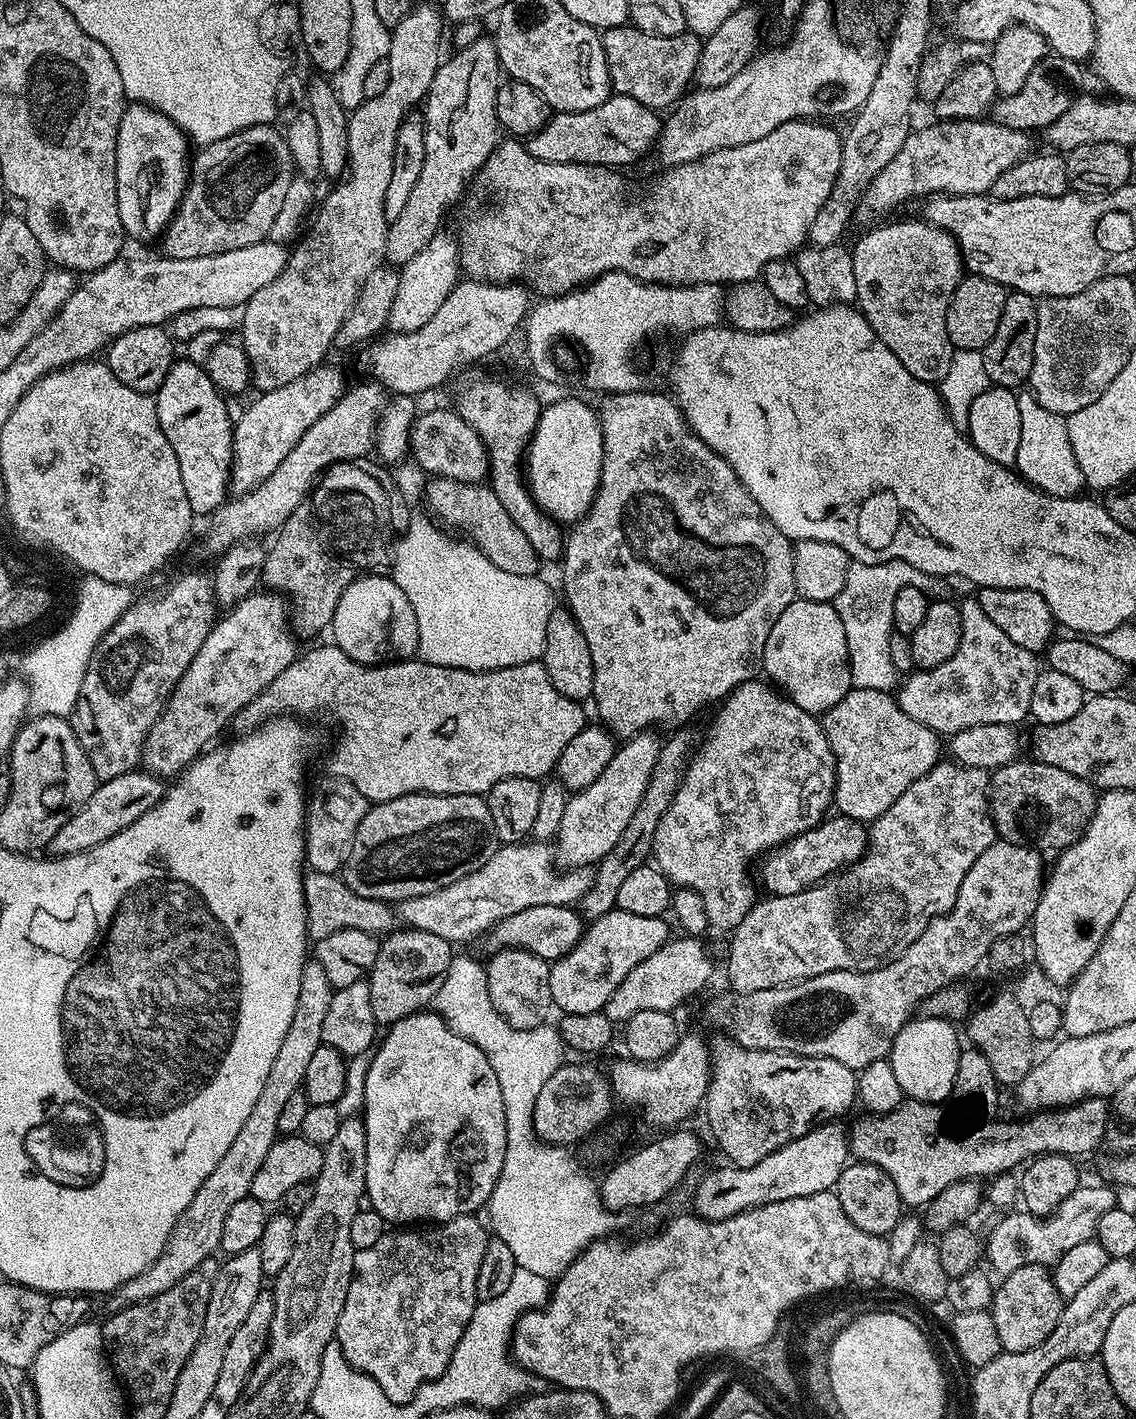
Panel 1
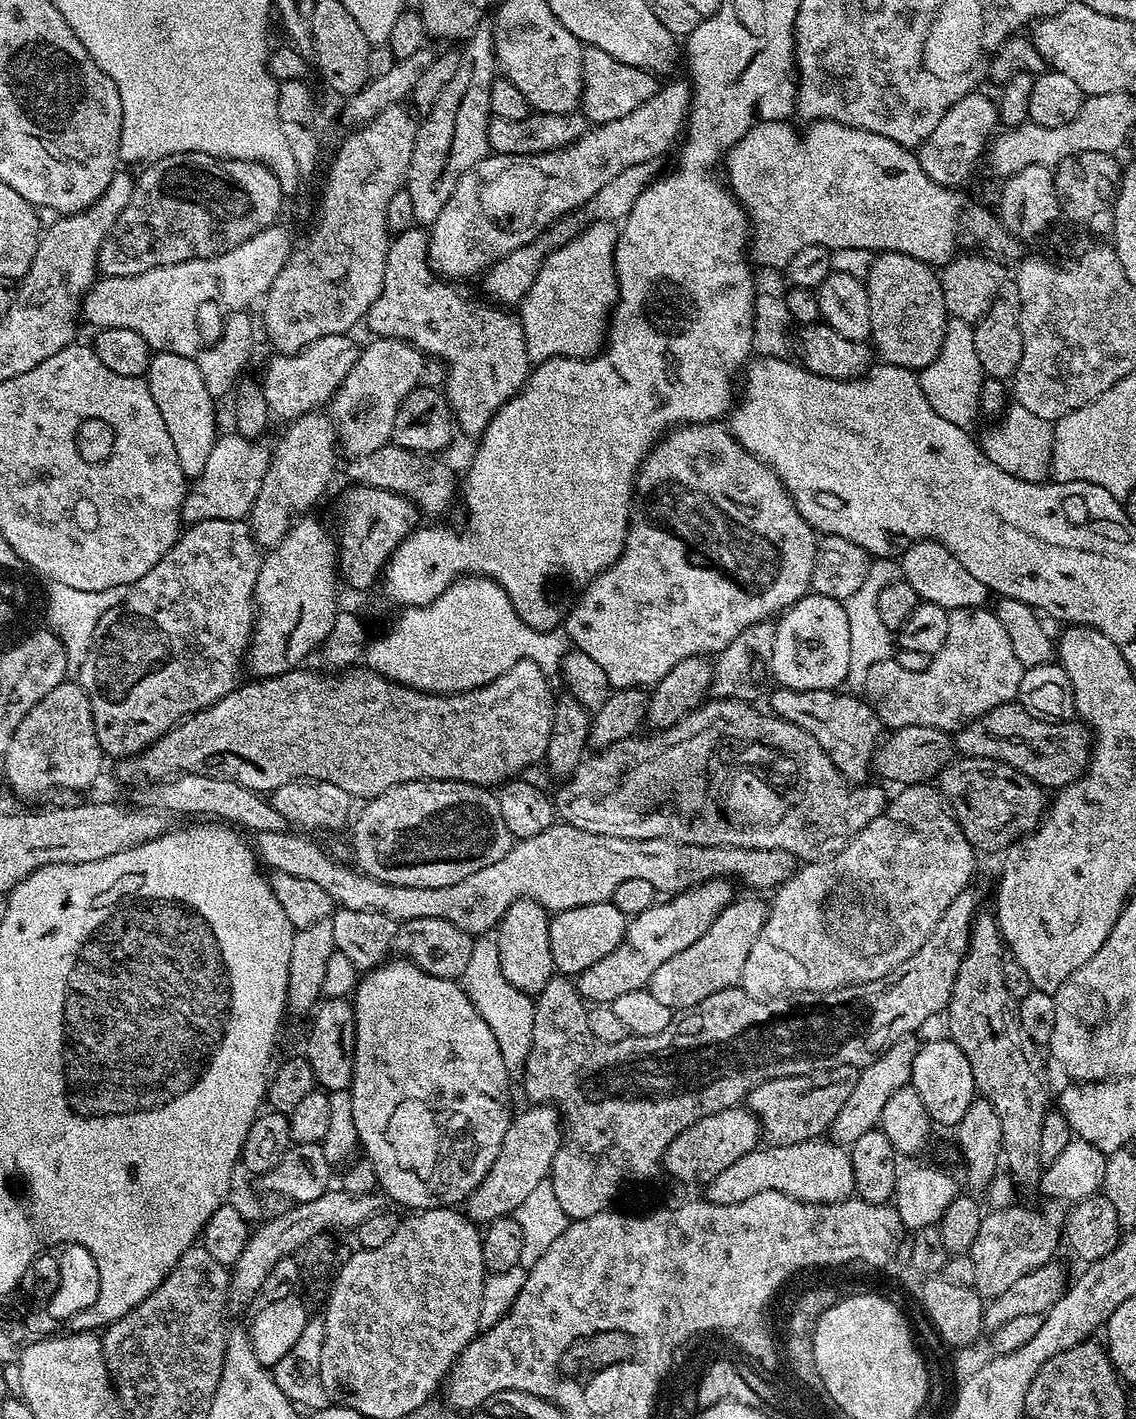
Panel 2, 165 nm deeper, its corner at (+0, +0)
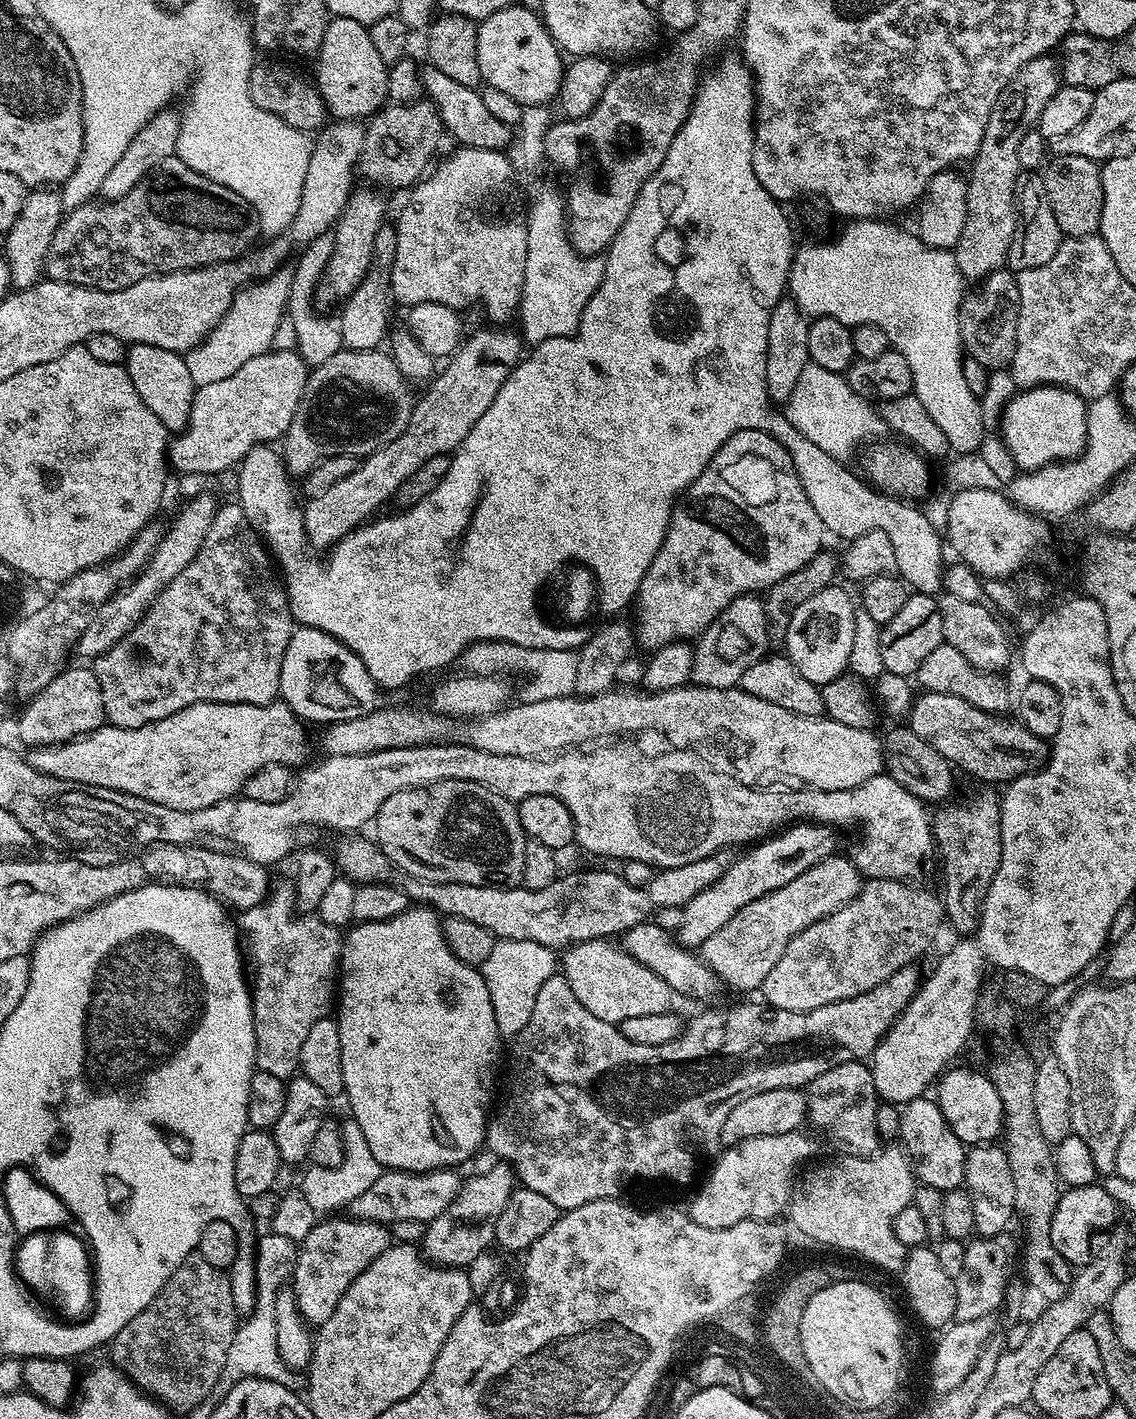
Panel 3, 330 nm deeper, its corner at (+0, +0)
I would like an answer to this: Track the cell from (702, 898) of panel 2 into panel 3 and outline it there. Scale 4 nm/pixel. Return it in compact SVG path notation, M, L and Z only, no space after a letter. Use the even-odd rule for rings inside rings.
M796 822L785 827L779 834L769 835L755 846L749 847L745 851L749 851L745 856L737 855L733 859L732 865L712 886L706 886L706 890L702 890L697 896L690 898L690 902L684 905L679 913L679 916L681 915L680 932L678 931L680 943L689 950L699 949L700 945L706 942L706 938L710 938L710 934L714 934L717 930L722 930L722 926L726 926L726 922L730 922L730 918L734 918L734 914L738 914L738 910L742 910L742 906L750 906L750 902L786 886L786 882L794 882L794 878L798 878L798 874L806 874L806 870L810 870L810 866L822 862L828 856L837 855L838 848L836 848L836 840L832 835L834 835L833 829L827 824Z

